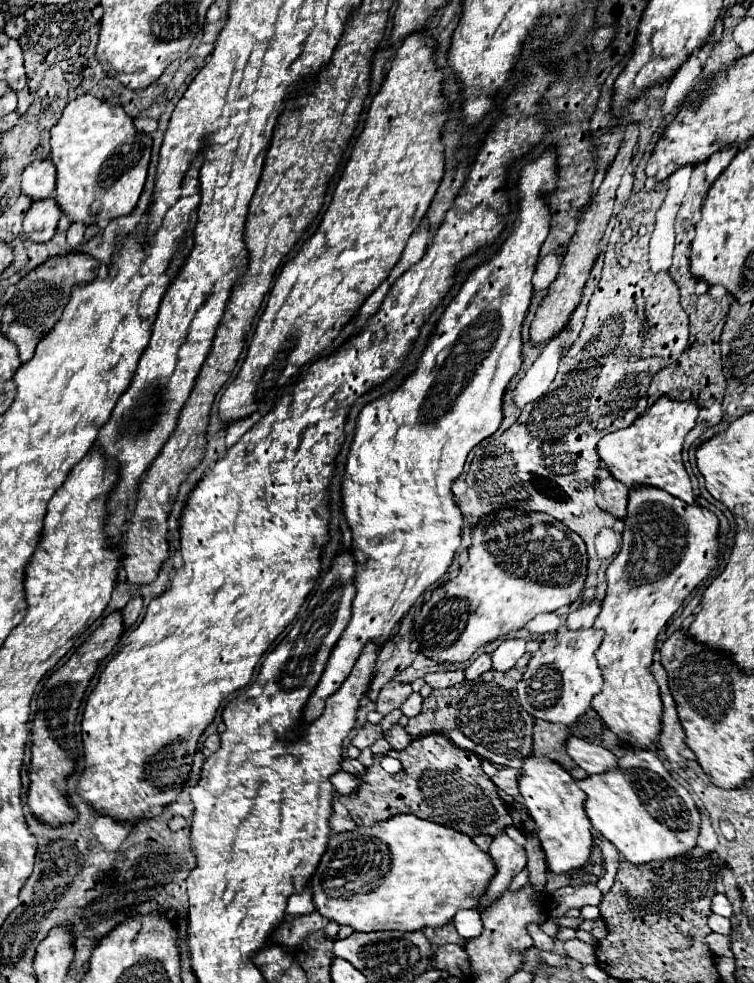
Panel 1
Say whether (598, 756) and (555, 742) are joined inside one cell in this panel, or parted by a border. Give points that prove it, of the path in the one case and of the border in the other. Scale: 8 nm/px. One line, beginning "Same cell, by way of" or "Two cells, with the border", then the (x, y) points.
Two cells, with the border (570, 734), (569, 738), (565, 741), (567, 755), (581, 769), (584, 769), (588, 775)

